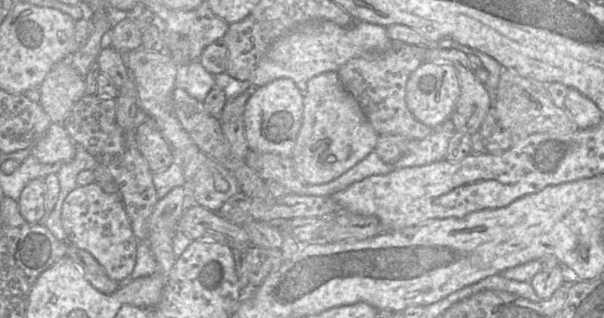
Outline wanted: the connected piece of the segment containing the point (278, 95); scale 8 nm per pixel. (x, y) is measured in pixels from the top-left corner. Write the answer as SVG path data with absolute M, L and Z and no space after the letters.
M289 78L253 87L244 111L245 136L250 150L291 157L303 115L303 92Z

